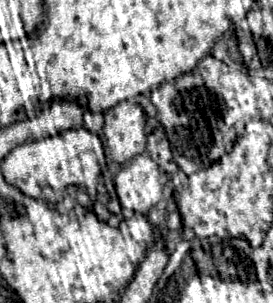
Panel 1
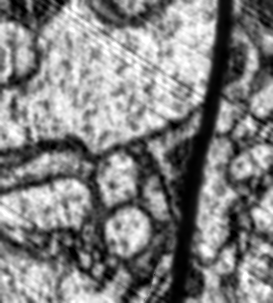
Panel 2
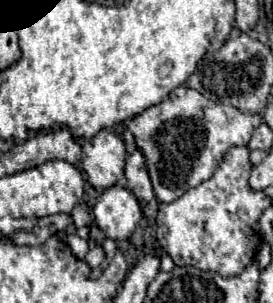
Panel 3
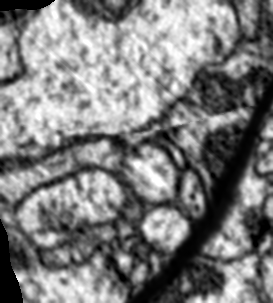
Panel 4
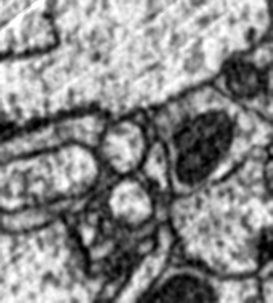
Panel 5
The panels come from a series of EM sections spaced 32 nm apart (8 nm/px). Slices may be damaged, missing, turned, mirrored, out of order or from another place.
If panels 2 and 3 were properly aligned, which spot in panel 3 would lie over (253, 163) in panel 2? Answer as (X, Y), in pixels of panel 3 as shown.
(269, 175)

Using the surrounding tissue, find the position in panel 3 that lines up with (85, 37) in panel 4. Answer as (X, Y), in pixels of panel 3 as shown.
(83, 20)

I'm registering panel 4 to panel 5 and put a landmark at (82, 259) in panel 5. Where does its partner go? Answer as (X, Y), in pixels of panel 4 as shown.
(122, 288)

